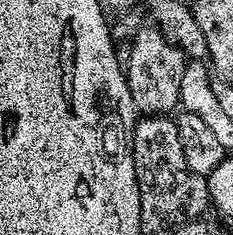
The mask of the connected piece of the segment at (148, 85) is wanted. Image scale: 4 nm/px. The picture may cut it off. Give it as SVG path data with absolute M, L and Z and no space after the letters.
M148 23L132 37L132 46L126 57L126 72L130 95L141 114L168 115L172 108L180 105L180 77L184 73L186 56L179 48L160 33L156 25Z

